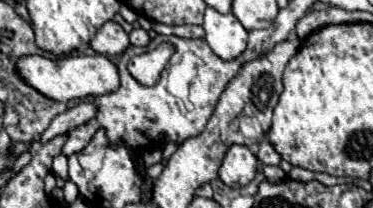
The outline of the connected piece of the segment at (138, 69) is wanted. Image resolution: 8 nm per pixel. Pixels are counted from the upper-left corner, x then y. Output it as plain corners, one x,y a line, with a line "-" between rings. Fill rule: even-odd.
161,43
159,47
151,49
143,55
131,57
131,61
127,63
127,69
133,75
133,79
137,79
139,83
155,85
159,81
159,75
165,69
165,65
169,63
173,51
175,51
175,47
171,47
171,43

